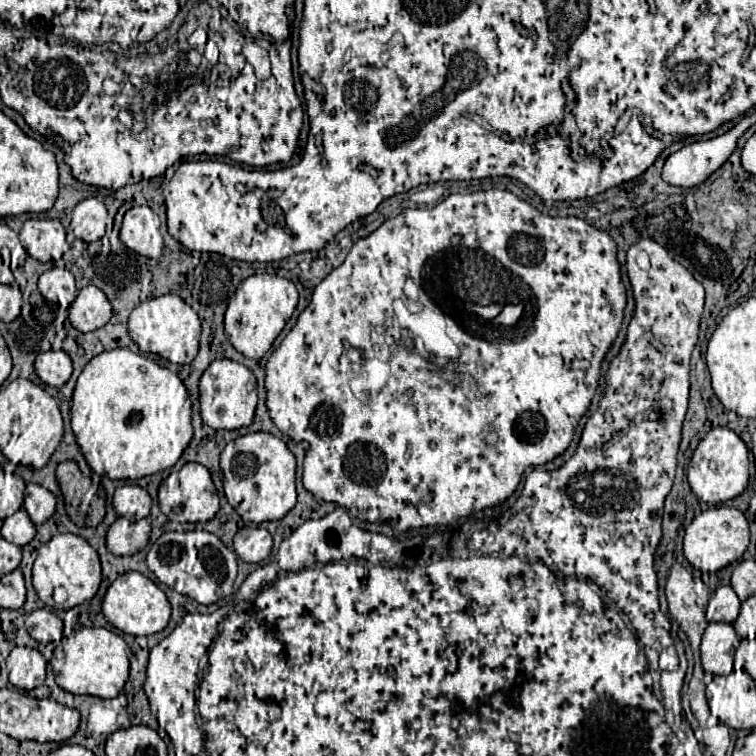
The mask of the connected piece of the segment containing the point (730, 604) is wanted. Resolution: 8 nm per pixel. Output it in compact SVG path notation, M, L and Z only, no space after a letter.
M720 586L710 602L708 602L708 612L706 612L706 620L708 622L734 622L738 618L740 612L740 600L734 594L732 586Z

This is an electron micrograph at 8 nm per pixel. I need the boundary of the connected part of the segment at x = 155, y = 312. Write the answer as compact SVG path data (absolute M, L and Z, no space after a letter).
M164 294L136 306L130 314L128 330L142 352L160 354L162 358L174 364L190 364L198 354L202 324L200 324L198 314L180 296Z

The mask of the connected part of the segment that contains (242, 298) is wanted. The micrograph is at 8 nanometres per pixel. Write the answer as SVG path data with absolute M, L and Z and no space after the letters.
M276 274L250 276L240 284L234 298L228 302L224 316L226 336L238 352L242 352L248 358L260 360L272 348L276 336L290 320L296 304L298 304L298 290L290 280L280 278Z

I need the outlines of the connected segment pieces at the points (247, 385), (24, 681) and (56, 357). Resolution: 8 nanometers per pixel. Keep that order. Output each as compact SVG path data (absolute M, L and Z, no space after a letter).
M214 360L200 378L200 412L202 420L214 430L220 428L242 428L250 426L256 414L258 392L256 392L256 376L240 362L234 360Z
M18 646L6 658L10 684L20 690L34 690L46 678L46 660L36 648Z
M64 350L42 352L36 358L36 374L48 386L62 386L72 374L72 360Z

